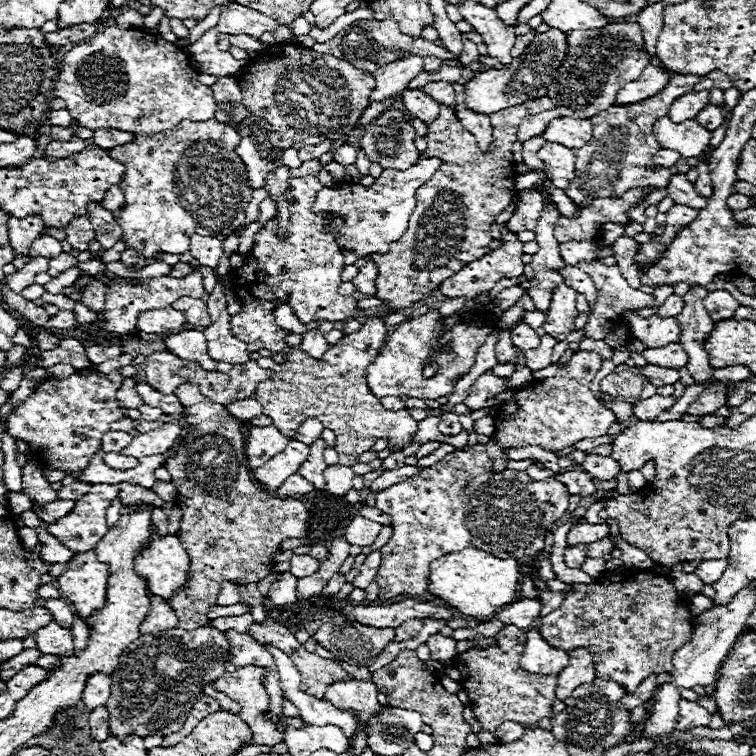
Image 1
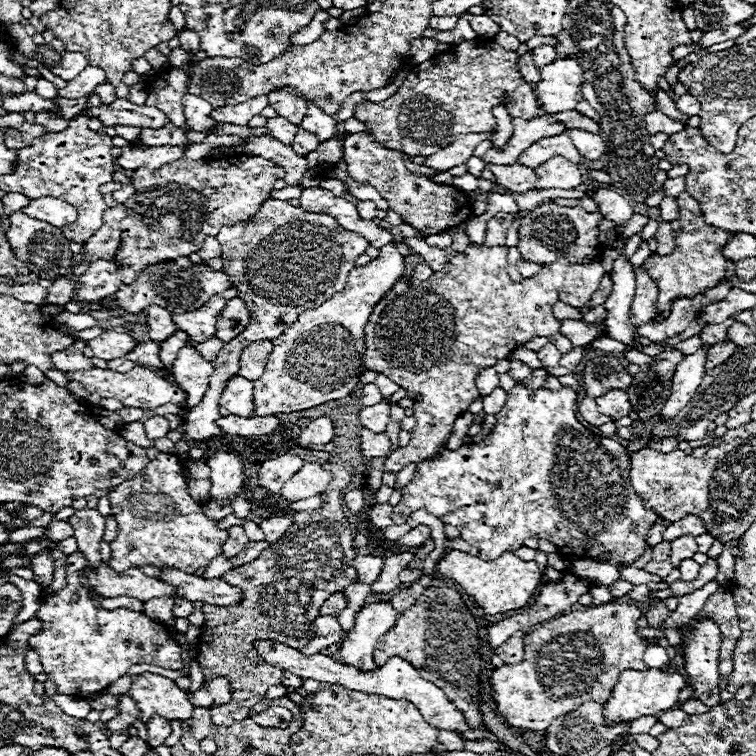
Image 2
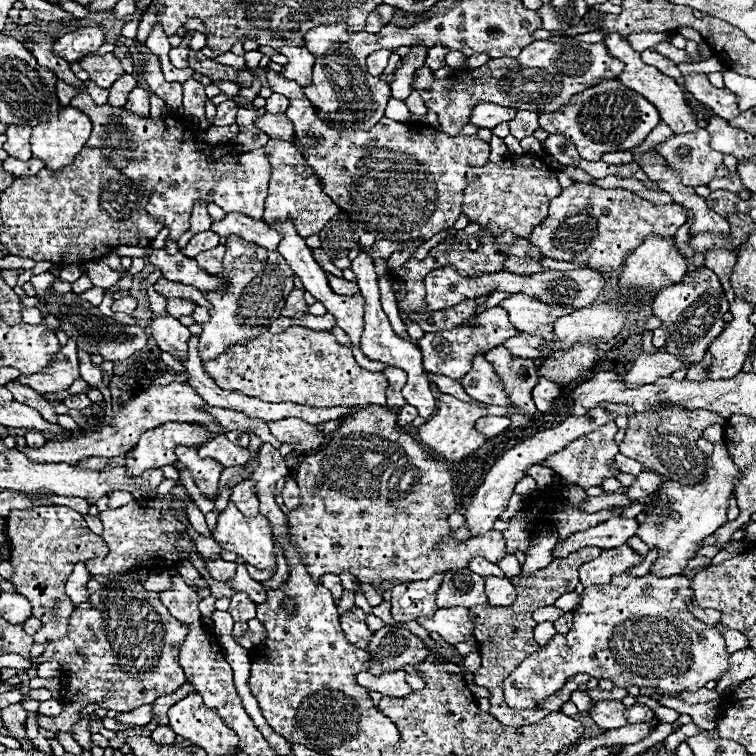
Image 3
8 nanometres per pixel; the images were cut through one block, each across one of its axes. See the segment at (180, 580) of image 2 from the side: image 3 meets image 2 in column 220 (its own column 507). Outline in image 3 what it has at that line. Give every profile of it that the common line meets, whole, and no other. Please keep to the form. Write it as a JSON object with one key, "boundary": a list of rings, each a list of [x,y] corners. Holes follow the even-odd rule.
{"boundary":[[[486,578],[486,596],[490,606],[508,606],[516,600],[516,590],[508,578]]]}

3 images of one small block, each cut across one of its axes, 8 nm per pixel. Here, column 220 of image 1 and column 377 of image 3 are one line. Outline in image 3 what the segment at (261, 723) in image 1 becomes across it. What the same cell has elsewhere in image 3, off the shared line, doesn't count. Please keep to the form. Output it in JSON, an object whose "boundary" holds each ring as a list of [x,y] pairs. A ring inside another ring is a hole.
{"boundary":[[[398,670],[398,672],[388,672],[388,674],[380,674],[380,676],[372,676],[368,672],[360,672],[356,676],[358,684],[372,690],[372,692],[380,692],[384,696],[394,696],[394,698],[404,698],[412,692],[412,688],[406,682],[406,672]]]}

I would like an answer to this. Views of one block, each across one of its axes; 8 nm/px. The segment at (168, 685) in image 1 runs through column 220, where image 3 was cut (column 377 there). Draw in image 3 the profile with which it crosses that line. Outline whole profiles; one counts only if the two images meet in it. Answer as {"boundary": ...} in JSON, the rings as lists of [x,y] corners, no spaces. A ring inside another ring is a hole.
{"boundary":[[[384,626],[382,630],[374,632],[368,652],[370,652],[370,668],[368,668],[370,674],[392,672],[402,668],[404,664],[416,666],[424,662],[428,654],[418,636],[398,626]]]}

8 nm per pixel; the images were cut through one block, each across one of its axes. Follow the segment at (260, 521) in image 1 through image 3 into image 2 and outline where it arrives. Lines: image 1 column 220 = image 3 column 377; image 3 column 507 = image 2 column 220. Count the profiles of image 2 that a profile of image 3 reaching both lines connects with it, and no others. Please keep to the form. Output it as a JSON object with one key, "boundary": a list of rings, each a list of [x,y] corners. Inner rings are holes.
{"boundary":[[[232,526],[232,528],[228,528],[226,532],[228,532],[228,538],[226,538],[226,542],[222,544],[220,556],[224,556],[224,558],[228,560],[228,558],[234,558],[236,554],[240,554],[240,552],[246,548],[248,536],[246,536],[246,532],[244,532],[242,526]]]}

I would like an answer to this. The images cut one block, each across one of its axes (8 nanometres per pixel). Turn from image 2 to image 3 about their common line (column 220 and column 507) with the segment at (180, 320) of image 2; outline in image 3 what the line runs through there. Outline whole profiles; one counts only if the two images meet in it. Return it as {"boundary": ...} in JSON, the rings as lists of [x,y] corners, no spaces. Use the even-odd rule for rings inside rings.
{"boundary":[[[514,294],[500,302],[502,308],[508,310],[510,322],[516,326],[518,332],[538,334],[546,340],[556,338],[554,334],[554,322],[556,318],[562,318],[564,314],[572,314],[572,306],[556,306],[546,304],[536,298],[530,298],[526,294]]]}

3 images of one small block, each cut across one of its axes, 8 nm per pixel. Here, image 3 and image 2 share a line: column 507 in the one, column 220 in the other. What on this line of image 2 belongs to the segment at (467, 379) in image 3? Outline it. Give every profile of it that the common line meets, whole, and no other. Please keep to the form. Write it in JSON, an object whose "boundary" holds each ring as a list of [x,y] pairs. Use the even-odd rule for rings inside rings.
{"boundary":[[[234,376],[226,382],[222,394],[220,394],[220,406],[230,410],[230,414],[236,416],[252,416],[252,394],[254,394],[254,382]]]}

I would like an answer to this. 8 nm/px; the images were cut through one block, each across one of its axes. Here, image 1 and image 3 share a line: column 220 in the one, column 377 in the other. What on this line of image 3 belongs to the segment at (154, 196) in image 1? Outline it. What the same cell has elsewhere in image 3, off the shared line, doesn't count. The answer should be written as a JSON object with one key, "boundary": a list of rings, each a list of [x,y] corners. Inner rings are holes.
{"boundary":[[[266,70],[268,86],[274,92],[284,94],[290,98],[290,110],[286,112],[288,118],[294,122],[296,128],[296,148],[304,154],[308,166],[316,172],[322,182],[322,190],[348,212],[350,220],[356,222],[366,232],[376,234],[376,238],[398,240],[406,242],[410,238],[432,238],[444,228],[452,228],[460,216],[462,206],[462,190],[466,184],[466,172],[474,166],[484,166],[488,162],[490,144],[480,140],[476,134],[472,136],[448,136],[438,132],[432,126],[420,124],[402,124],[388,118],[382,118],[372,130],[354,130],[350,126],[328,126],[324,120],[316,116],[314,106],[304,96],[302,88],[286,80],[282,74]]]}

